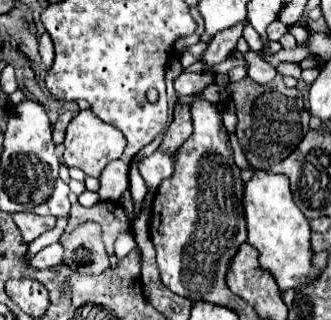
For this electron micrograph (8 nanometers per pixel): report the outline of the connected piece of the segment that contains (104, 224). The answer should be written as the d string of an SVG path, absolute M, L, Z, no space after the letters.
M75 202L71 206L71 218L67 224L67 232L85 220L93 220L93 222L101 224L107 254L113 256L115 238L121 232L129 232L129 222L127 222L123 208L119 206L119 202L97 202L91 208L83 208L79 202Z

